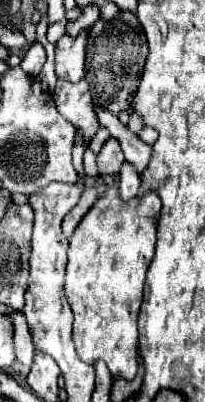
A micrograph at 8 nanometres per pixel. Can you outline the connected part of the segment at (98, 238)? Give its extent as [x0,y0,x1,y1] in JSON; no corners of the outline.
[64,187,160,379]

